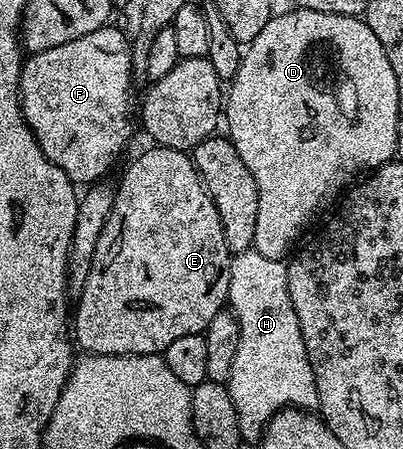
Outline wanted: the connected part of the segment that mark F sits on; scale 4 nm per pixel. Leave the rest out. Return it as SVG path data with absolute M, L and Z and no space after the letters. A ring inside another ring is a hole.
M115 24L103 25L98 31L90 31L90 35L82 35L82 39L70 39L70 43L62 43L62 47L50 47L41 53L33 53L20 66L20 109L24 113L26 123L46 159L54 163L54 167L62 167L66 175L72 180L72 184L77 187L87 187L95 181L101 180L105 176L104 172L115 163L120 157L120 152L124 149L124 144L132 137L132 117L134 121L134 105L132 109L132 46L129 38L124 38L124 33L120 29L115 29Z

